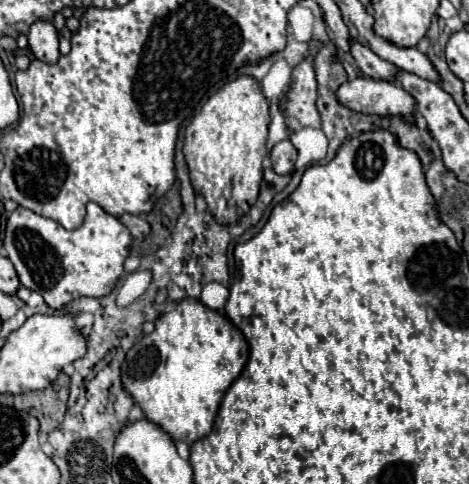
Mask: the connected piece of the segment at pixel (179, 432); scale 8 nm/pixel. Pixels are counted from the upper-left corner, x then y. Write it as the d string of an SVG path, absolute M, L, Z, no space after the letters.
M188 297L180 301L176 309L162 313L156 319L156 329L150 335L138 339L136 345L128 351L126 361L122 363L122 381L126 391L142 407L144 417L168 431L174 441L182 439L188 445L192 445L192 441L210 433L222 397L232 385L232 381L236 381L236 377L242 373L248 355L250 353L244 335L240 333L240 329L236 329L236 325L230 323L230 319L224 313L206 307L198 299Z

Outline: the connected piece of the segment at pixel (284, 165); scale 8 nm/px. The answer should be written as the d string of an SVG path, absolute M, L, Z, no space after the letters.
M284 139L280 143L274 145L274 149L270 151L270 159L272 159L272 169L278 175L288 175L294 171L294 163L296 163L296 149L290 143L290 139Z

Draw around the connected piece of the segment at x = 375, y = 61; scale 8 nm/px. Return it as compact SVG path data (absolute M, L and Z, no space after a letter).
M350 39L350 43L352 43L350 53L366 77L376 79L376 81L394 81L396 79L396 75L398 75L396 65L376 57L376 53L372 53L368 47L356 43L354 39Z

